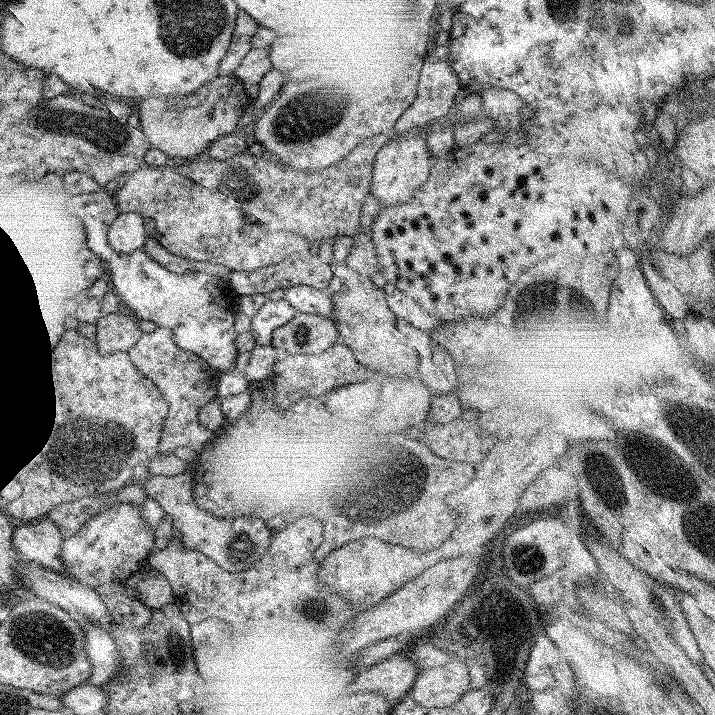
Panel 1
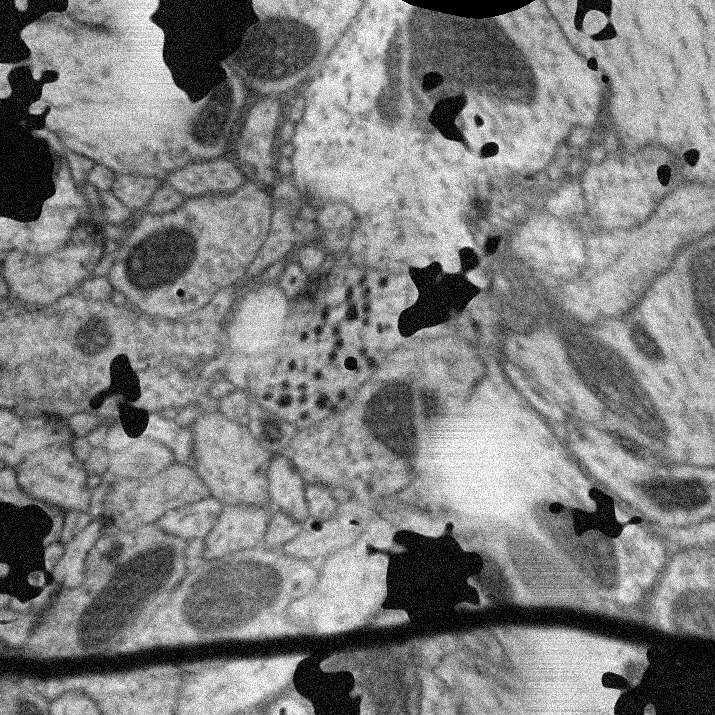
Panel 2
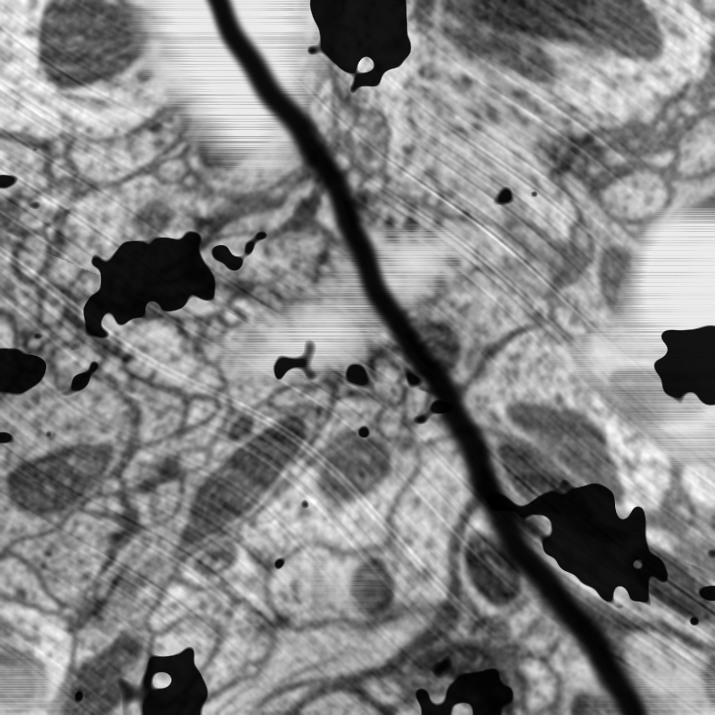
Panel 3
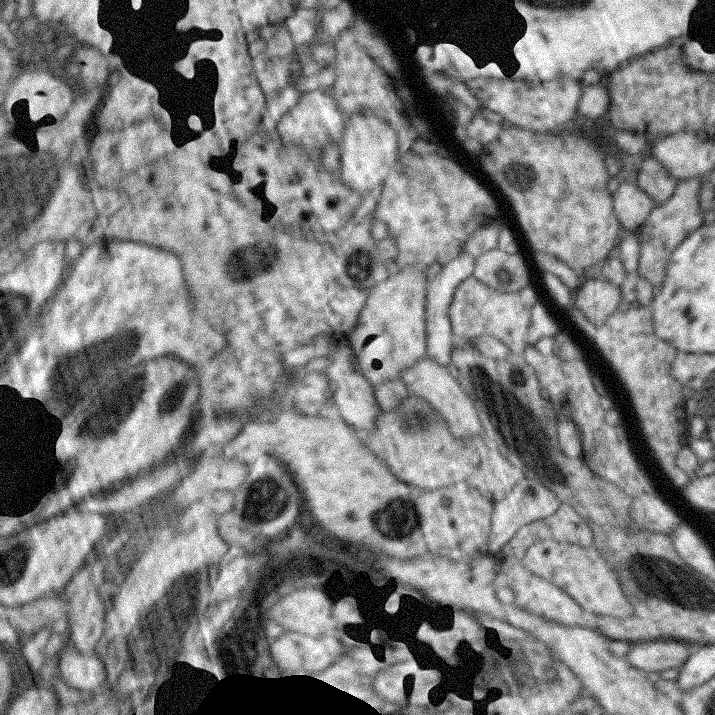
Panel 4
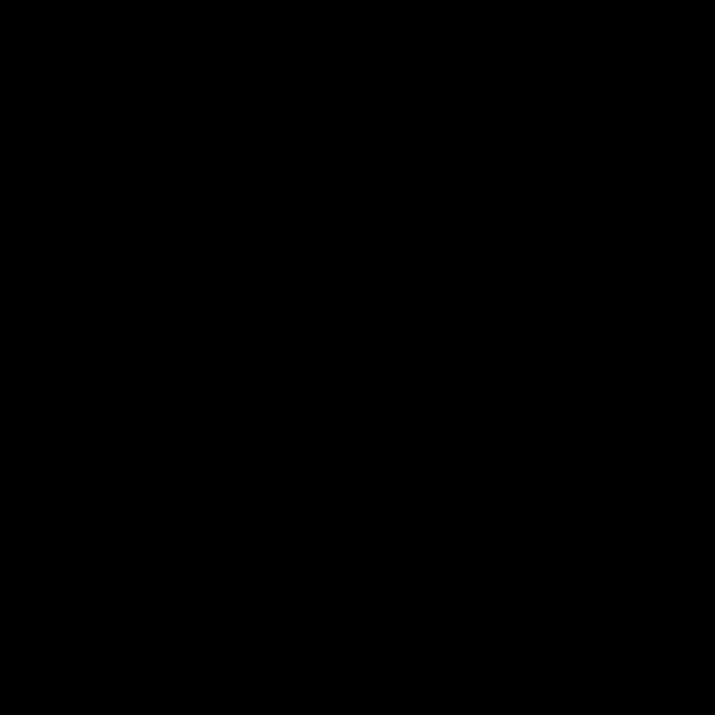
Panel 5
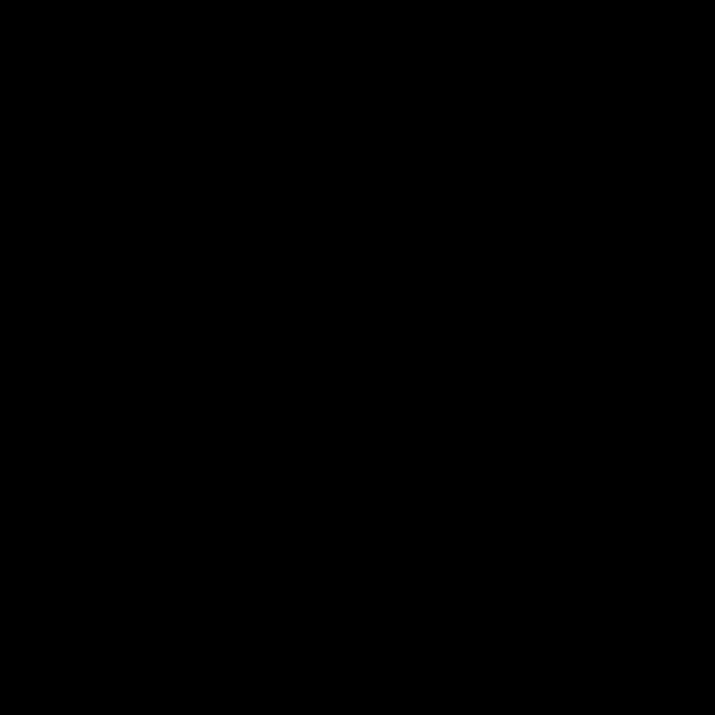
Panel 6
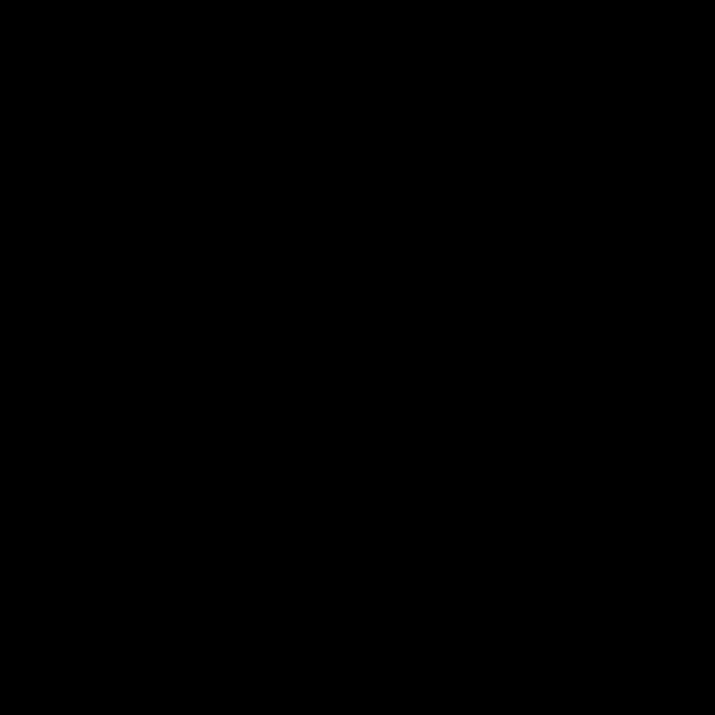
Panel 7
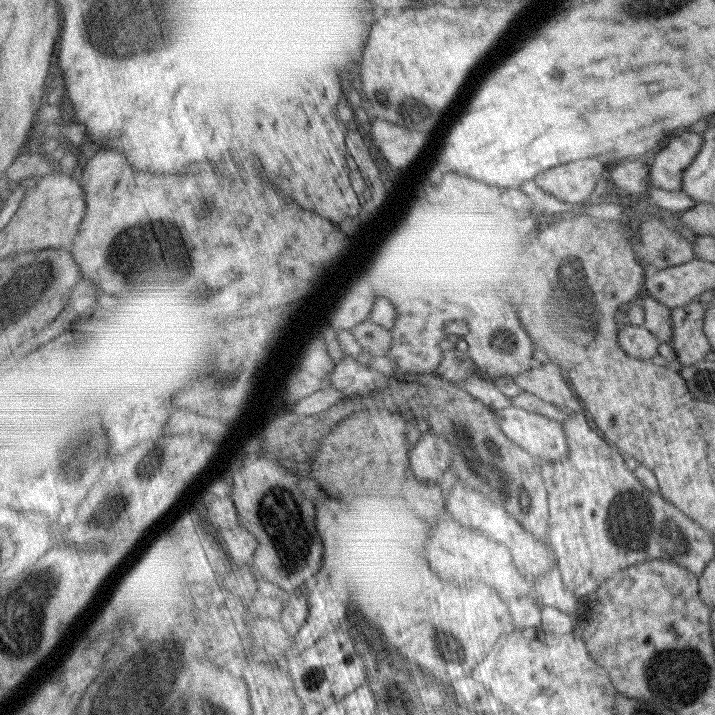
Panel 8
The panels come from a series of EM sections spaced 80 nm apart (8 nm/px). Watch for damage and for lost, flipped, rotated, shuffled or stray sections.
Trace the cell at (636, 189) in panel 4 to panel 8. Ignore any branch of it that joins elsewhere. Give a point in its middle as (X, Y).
(675, 287)

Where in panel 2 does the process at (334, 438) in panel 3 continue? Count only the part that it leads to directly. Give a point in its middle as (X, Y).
(237, 529)

